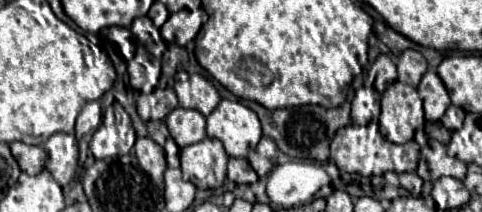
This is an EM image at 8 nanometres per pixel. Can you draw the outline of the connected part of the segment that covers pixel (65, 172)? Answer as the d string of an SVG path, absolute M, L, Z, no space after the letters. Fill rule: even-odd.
M53 134L47 144L47 170L53 174L53 178L61 184L67 186L77 170L77 160L79 160L79 148L77 140L73 134Z

